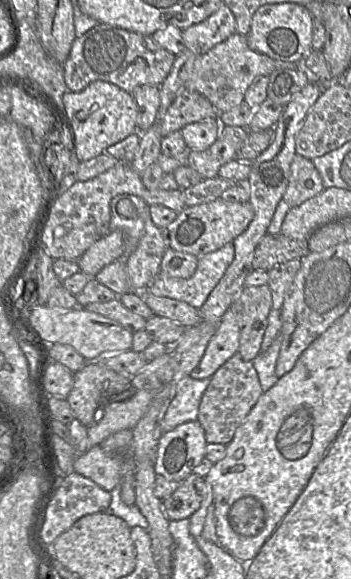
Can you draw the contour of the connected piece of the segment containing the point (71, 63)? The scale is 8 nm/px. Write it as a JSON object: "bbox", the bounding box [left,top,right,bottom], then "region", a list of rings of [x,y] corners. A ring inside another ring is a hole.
{"bbox":[63,24,176,93],"region":[[[99,24],[76,37],[63,64],[64,80],[71,92],[80,92],[94,81],[106,81],[131,93],[141,85],[161,86],[172,70],[176,55],[161,47],[152,36]]]}

